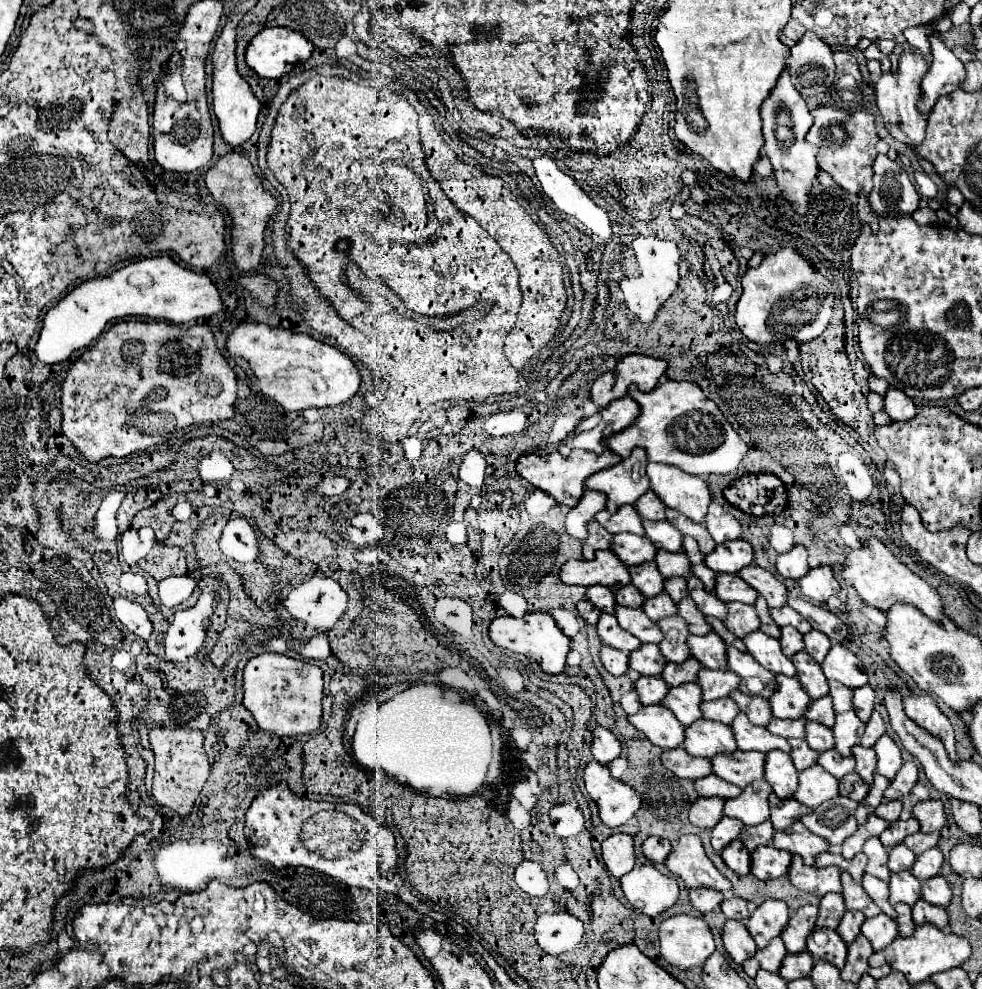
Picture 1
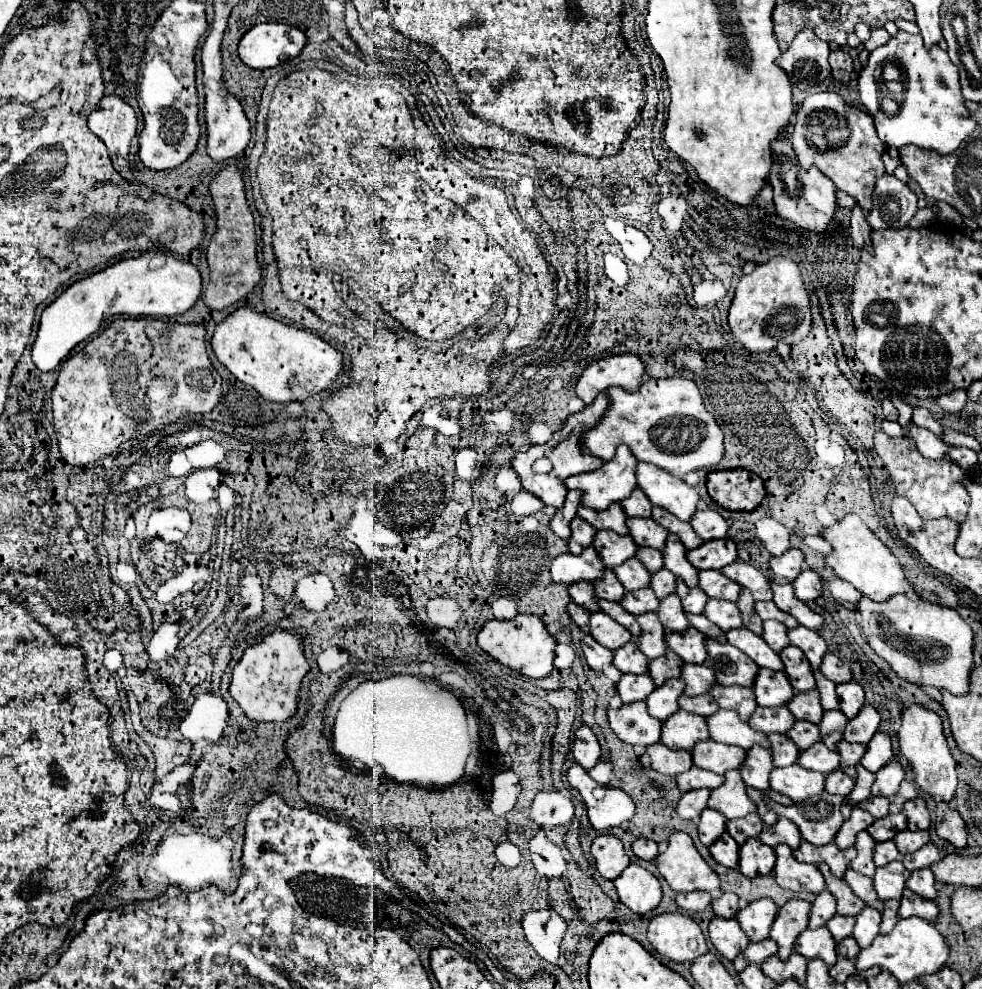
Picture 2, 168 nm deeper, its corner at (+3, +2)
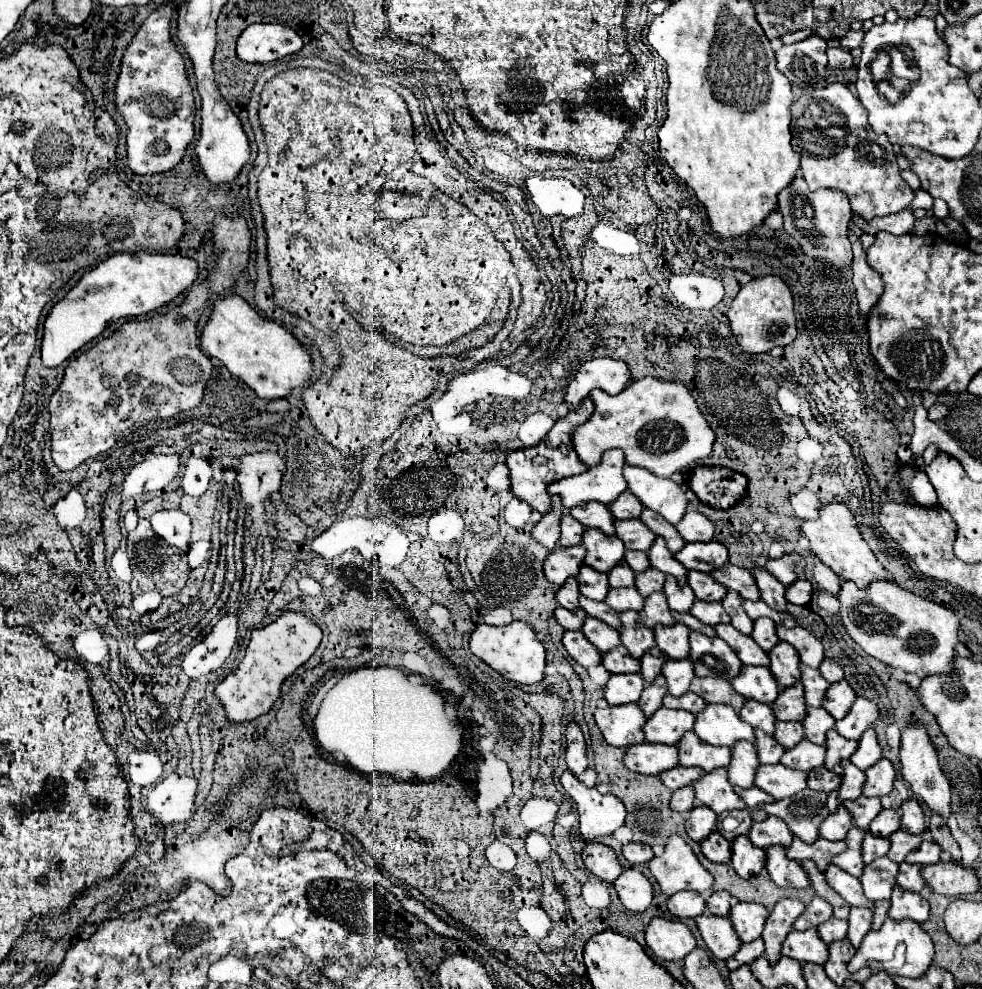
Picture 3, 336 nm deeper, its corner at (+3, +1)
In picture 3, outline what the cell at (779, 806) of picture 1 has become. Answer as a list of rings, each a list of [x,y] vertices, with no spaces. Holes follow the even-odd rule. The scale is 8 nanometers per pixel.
[[[752,786],[752,788],[744,788],[744,790],[742,788],[734,788],[734,792],[744,800],[744,804],[750,810],[754,822],[760,822],[760,820],[764,820],[768,816],[764,810],[760,810],[760,802],[772,802],[774,798],[768,796],[764,790]]]

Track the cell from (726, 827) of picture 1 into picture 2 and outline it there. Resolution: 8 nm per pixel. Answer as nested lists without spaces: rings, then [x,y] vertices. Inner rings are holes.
[[[706,809],[702,815],[700,815],[700,825],[698,825],[698,833],[700,833],[700,841],[710,847],[722,833],[726,831],[726,819],[724,815],[712,811],[712,809]]]

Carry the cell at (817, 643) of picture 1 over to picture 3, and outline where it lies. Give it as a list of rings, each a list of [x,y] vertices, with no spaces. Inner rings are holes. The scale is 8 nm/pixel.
[[[780,624],[780,626],[776,626],[776,636],[782,642],[788,642],[788,644],[792,644],[796,648],[802,664],[818,668],[820,662],[824,660],[824,646],[822,646],[822,642],[812,632],[808,632],[806,628],[802,628],[802,626],[786,628],[786,626]]]

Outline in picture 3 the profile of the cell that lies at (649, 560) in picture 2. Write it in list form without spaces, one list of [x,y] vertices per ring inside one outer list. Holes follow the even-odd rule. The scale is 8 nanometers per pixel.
[[[626,550],[624,552],[624,560],[626,564],[634,570],[634,572],[644,572],[650,564],[648,564],[648,554],[640,552],[640,550]]]

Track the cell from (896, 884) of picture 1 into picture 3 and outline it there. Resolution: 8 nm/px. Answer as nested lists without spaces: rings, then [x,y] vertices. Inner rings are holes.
[[[886,856],[866,864],[862,876],[858,878],[864,896],[870,900],[888,900],[896,884],[896,872],[898,872],[898,864]]]

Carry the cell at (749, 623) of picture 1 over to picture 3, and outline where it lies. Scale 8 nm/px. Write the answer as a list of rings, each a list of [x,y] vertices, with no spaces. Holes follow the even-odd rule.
[[[696,600],[692,604],[690,614],[696,616],[700,622],[710,624],[710,626],[714,626],[714,624],[728,624],[730,622],[728,614],[724,612],[720,602],[700,602],[700,600]]]

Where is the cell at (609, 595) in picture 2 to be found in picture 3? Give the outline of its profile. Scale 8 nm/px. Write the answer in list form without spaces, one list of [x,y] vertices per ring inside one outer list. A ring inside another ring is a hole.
[[[586,564],[580,566],[580,572],[578,572],[576,580],[578,580],[580,594],[586,596],[586,598],[592,598],[592,600],[604,600],[604,596],[610,590],[606,574],[596,572],[594,568],[588,568]]]

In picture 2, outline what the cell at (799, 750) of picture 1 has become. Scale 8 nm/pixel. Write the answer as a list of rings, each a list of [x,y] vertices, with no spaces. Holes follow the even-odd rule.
[[[772,733],[768,737],[772,741],[772,757],[774,757],[776,767],[788,767],[798,761],[800,749],[796,747],[796,743],[792,739],[788,739],[786,735],[780,735],[780,733]]]

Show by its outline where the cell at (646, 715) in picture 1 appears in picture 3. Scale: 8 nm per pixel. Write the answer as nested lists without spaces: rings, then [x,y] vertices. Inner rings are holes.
[[[638,704],[608,706],[594,712],[594,722],[600,728],[604,740],[612,746],[628,748],[632,744],[642,744],[642,724],[646,716],[640,712]]]

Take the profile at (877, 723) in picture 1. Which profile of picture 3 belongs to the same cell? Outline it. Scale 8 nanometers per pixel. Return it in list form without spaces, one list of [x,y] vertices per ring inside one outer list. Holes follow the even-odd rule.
[[[858,696],[850,712],[836,722],[836,732],[848,740],[860,740],[862,732],[870,728],[878,718],[878,708],[874,702]]]

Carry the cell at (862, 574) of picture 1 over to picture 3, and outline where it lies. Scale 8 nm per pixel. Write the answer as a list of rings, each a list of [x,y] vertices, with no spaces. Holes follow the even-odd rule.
[[[834,502],[834,504],[822,506],[816,520],[804,520],[800,524],[800,532],[802,532],[802,536],[808,538],[810,550],[818,556],[818,560],[822,560],[828,568],[832,568],[832,572],[836,572],[840,578],[852,580],[860,588],[864,588],[864,584],[868,584],[872,580],[886,578],[884,566],[876,560],[876,556],[872,554],[872,550],[860,536],[858,524],[856,524],[852,512],[844,504]]]

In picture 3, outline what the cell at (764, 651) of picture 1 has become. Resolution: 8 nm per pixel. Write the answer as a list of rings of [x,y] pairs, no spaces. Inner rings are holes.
[[[716,624],[714,630],[716,630],[716,636],[726,640],[726,644],[736,652],[736,656],[742,660],[742,664],[768,666],[766,652],[762,648],[758,648],[758,644],[750,636],[736,632],[736,628],[732,628],[730,624]]]

